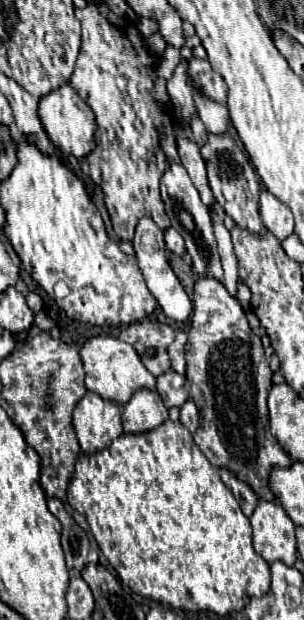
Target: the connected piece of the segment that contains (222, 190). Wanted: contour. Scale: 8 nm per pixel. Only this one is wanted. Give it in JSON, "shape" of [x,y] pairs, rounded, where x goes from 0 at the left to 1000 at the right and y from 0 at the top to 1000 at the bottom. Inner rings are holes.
{"shape":[[[750,213],[737,216],[684,216],[678,232],[658,239],[658,248],[678,261],[684,274],[684,294],[697,303],[697,313],[711,326],[737,335],[737,342],[776,358],[789,368],[816,368],[829,374],[875,374],[862,352],[855,352],[855,290],[842,287],[842,277],[816,258],[816,248],[796,235],[796,229],[770,226]]]}

